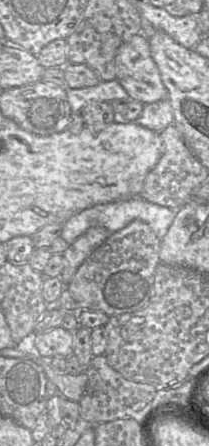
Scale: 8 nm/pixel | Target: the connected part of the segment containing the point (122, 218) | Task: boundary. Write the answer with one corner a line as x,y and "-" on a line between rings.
140,197
103,203
84,209
69,218
64,223
60,236
70,245
90,228
104,227
110,233
115,233
126,227
133,220
141,220
148,224
158,239
162,241
176,217
176,212
177,210
148,202

